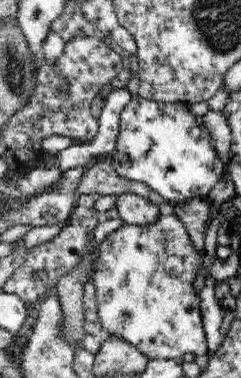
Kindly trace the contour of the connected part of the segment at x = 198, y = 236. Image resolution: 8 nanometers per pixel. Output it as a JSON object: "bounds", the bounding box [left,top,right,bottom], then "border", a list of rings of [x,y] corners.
{"bounds":[174,197,221,252],"border":[[[209,197],[189,198],[187,201],[179,202],[174,209],[174,215],[181,219],[190,241],[193,241],[195,249],[203,252],[204,237],[207,228],[207,220],[211,219],[212,210],[219,214],[221,206],[215,207]]]}

